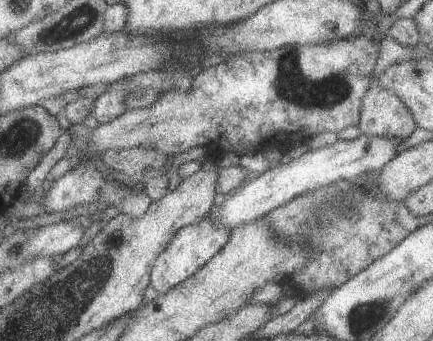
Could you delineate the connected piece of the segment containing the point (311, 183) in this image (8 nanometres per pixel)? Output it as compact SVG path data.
M360 134L351 140L338 139L331 145L318 149L309 149L298 158L289 159L287 163L279 164L263 174L243 184L235 194L227 196L219 206L213 206L207 214L213 222L219 220L221 226L230 229L245 222L253 222L255 218L267 214L270 210L283 206L295 196L317 190L338 180L353 180L363 172L381 170L390 158L395 158L397 147L402 140L387 136L365 136Z

